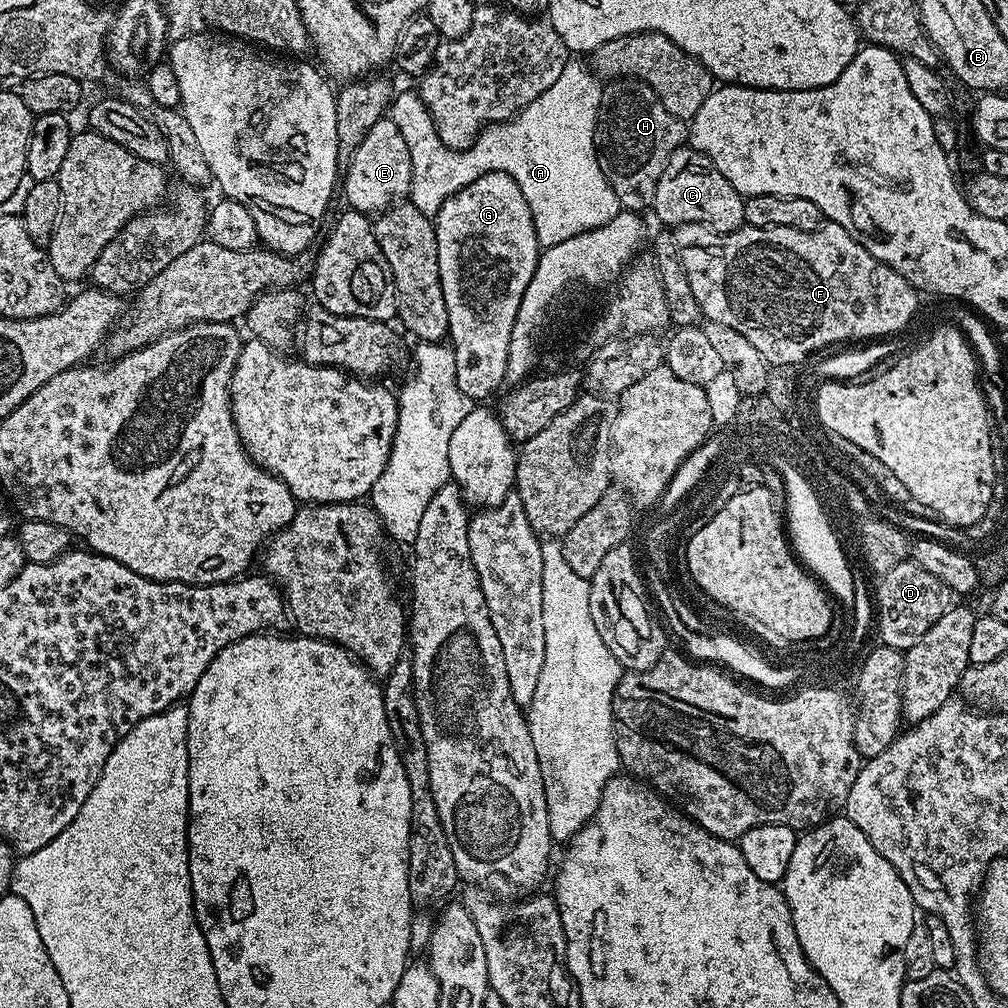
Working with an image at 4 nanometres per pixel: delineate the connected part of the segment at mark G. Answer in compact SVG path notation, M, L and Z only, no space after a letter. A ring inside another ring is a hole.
M491 171L459 188L439 208L433 224L438 242L439 280L447 308L448 338L455 354L456 381L467 397L479 400L492 395L505 383L510 334L542 249L526 198L522 197L513 176L504 171Z

